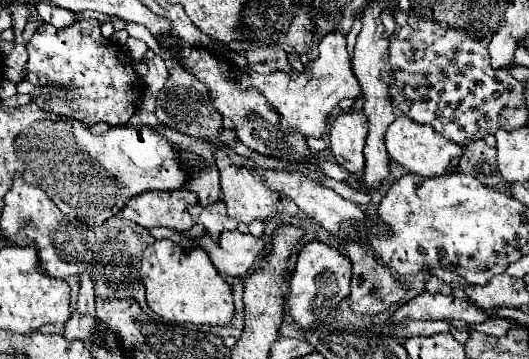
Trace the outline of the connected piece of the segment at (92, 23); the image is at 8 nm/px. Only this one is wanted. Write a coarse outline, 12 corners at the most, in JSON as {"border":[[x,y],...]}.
{"border":[[97,20],[44,23],[17,92],[125,126],[143,80]]}

